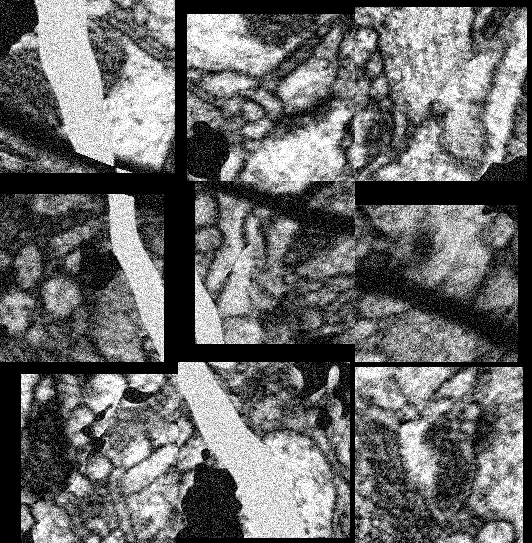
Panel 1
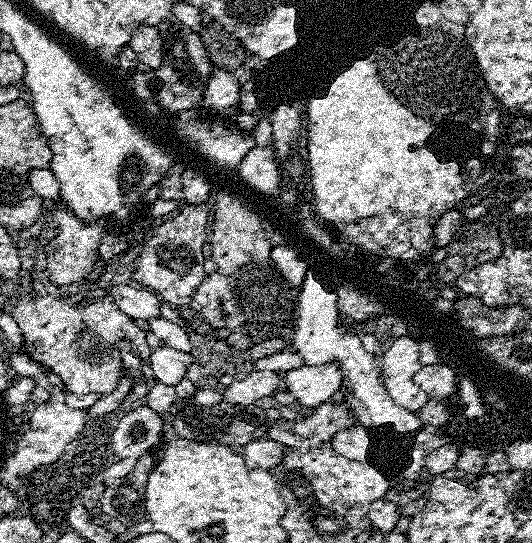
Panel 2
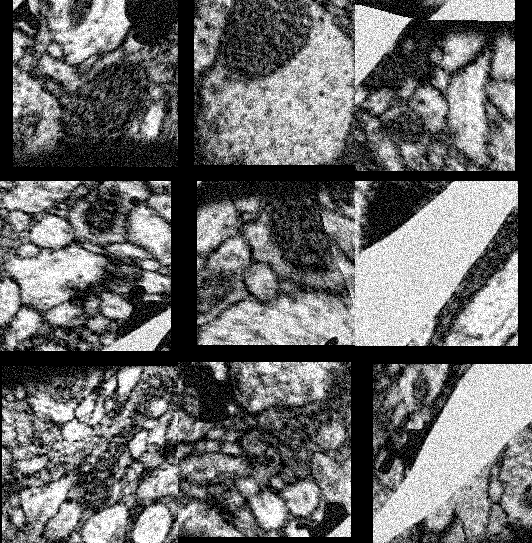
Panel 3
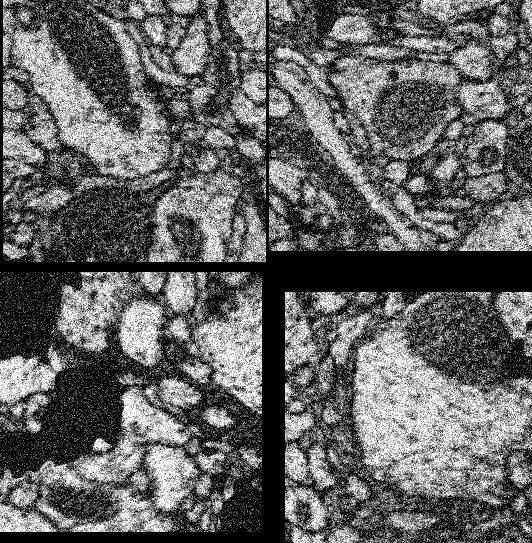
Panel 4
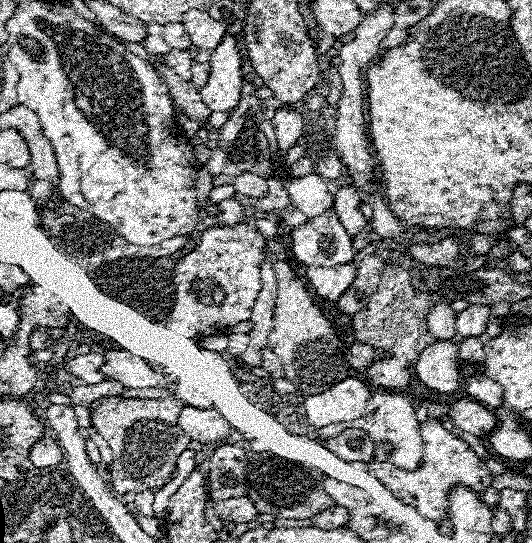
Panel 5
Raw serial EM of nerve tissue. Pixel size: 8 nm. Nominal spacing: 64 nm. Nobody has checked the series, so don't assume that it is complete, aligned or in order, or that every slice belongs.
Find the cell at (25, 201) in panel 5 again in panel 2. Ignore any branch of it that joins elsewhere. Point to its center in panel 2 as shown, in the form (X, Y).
(42, 184)

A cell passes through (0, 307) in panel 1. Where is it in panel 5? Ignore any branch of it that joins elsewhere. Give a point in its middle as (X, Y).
(472, 321)

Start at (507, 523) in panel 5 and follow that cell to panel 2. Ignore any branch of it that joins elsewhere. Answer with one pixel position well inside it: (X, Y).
(385, 518)

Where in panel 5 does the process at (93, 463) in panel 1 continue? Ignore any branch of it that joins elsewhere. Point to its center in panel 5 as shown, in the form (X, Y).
(513, 501)

